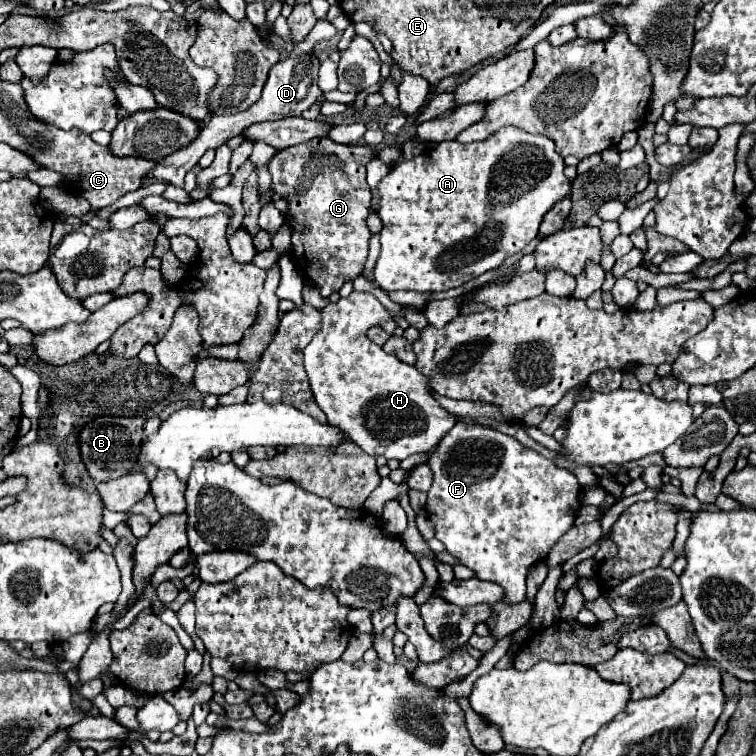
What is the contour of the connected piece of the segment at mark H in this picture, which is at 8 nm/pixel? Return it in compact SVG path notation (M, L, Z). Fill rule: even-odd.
M352 291L348 297L342 297L336 303L328 303L324 309L320 309L320 315L322 327L304 349L304 367L310 379L314 399L318 407L326 413L328 423L332 427L338 427L358 447L374 457L384 455L386 459L402 461L414 453L426 453L434 449L458 419L434 399L430 377L422 375L414 365L408 365L394 355L388 355L380 345L368 339L366 331L370 327L376 327L382 321L390 319L388 309L370 293Z

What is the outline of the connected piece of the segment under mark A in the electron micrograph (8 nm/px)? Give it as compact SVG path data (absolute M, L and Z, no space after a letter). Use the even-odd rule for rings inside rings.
M502 127L500 131L492 133L490 137L486 137L484 141L476 141L476 143L460 143L460 141L442 141L436 149L432 149L426 155L418 155L412 161L398 161L390 173L378 183L378 217L382 219L382 231L380 231L380 257L376 261L374 267L374 279L376 283L386 289L386 291L446 291L446 289L454 289L460 287L462 283L490 271L496 269L498 265L502 265L508 257L522 253L530 241L536 239L538 235L538 225L542 223L544 215L558 203L562 201L568 193L570 193L572 181L564 175L564 161L562 157L556 153L554 149L554 141L550 141L544 135L532 135L526 133L524 129L518 127Z

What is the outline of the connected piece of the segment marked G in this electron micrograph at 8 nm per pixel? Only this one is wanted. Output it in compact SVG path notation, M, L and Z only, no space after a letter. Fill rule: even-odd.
M322 139L322 141L308 141L306 145L294 145L290 149L282 149L278 151L278 155L274 155L274 159L270 161L270 173L272 173L272 185L274 185L274 191L278 195L282 195L284 199L288 199L290 207L288 207L288 213L286 213L286 221L290 223L292 227L292 259L296 261L296 265L300 269L304 269L302 273L312 279L318 287L320 287L320 293L322 297L328 297L332 291L338 291L342 287L344 281L348 279L354 279L362 273L364 269L364 263L366 263L366 257L368 257L368 239L370 239L370 229L366 225L366 217L370 213L370 187L366 183L366 163L374 157L374 151L370 147L364 147L364 145L340 145L340 143L334 143L332 139Z

